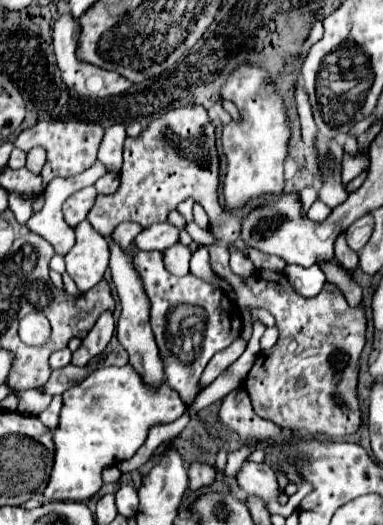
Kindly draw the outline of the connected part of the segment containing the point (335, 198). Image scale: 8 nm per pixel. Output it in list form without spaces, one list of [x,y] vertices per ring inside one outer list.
[[[317,133],[315,149],[317,149],[317,165],[321,175],[321,187],[317,195],[327,207],[333,209],[347,199],[347,193],[341,183],[343,147],[335,139],[325,139]]]

